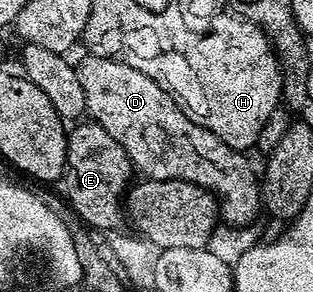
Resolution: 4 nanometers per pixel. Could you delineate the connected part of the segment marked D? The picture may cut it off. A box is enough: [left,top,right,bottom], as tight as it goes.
[77,56,261,228]

